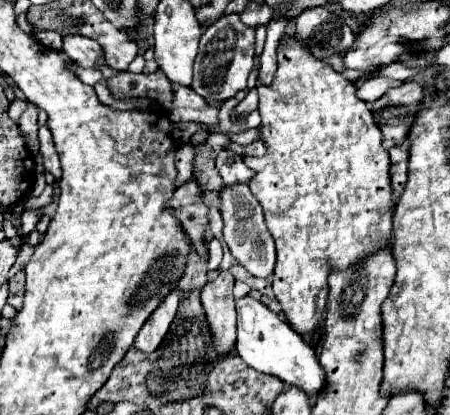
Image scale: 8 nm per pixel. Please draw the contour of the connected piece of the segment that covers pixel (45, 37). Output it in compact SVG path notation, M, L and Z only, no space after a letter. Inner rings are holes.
M34 29L34 35L48 49L58 51L62 47L62 37L58 37L58 33L52 29Z

